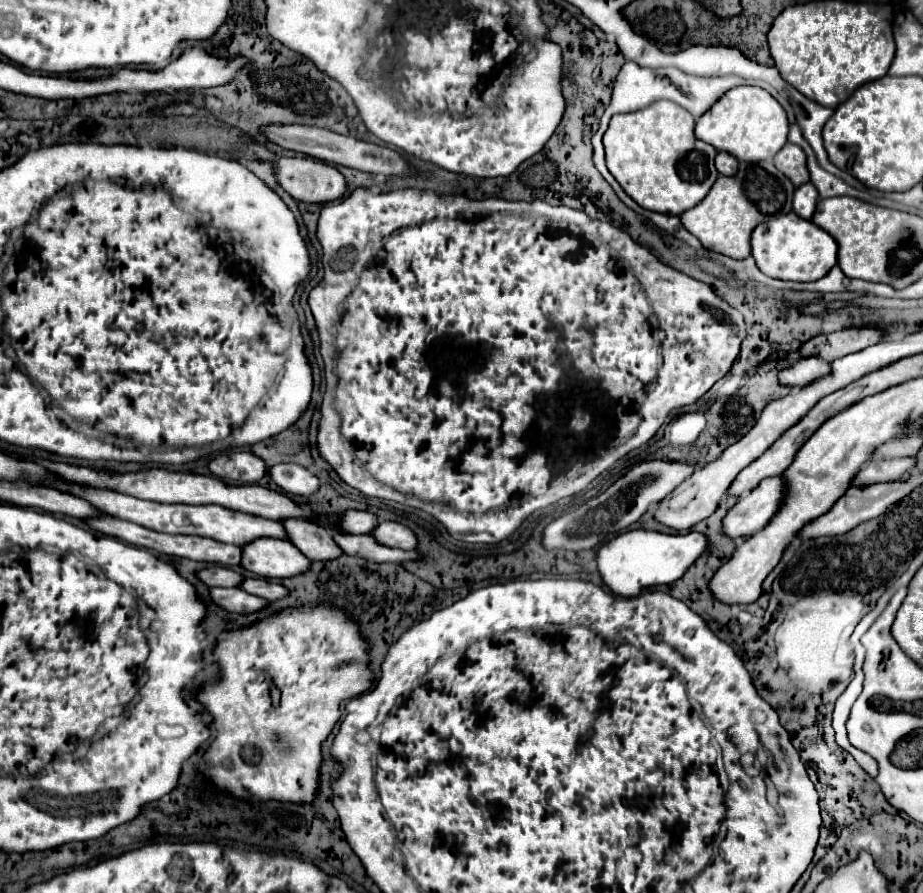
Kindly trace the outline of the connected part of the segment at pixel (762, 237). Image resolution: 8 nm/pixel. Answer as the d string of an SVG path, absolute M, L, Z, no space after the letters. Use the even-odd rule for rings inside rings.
M787 213L771 219L767 227L769 227L767 233L765 225L759 225L751 233L751 249L753 249L751 255L765 275L785 281L817 281L825 277L829 269L837 263L835 239L821 227L813 225L811 221L801 219L795 213Z

